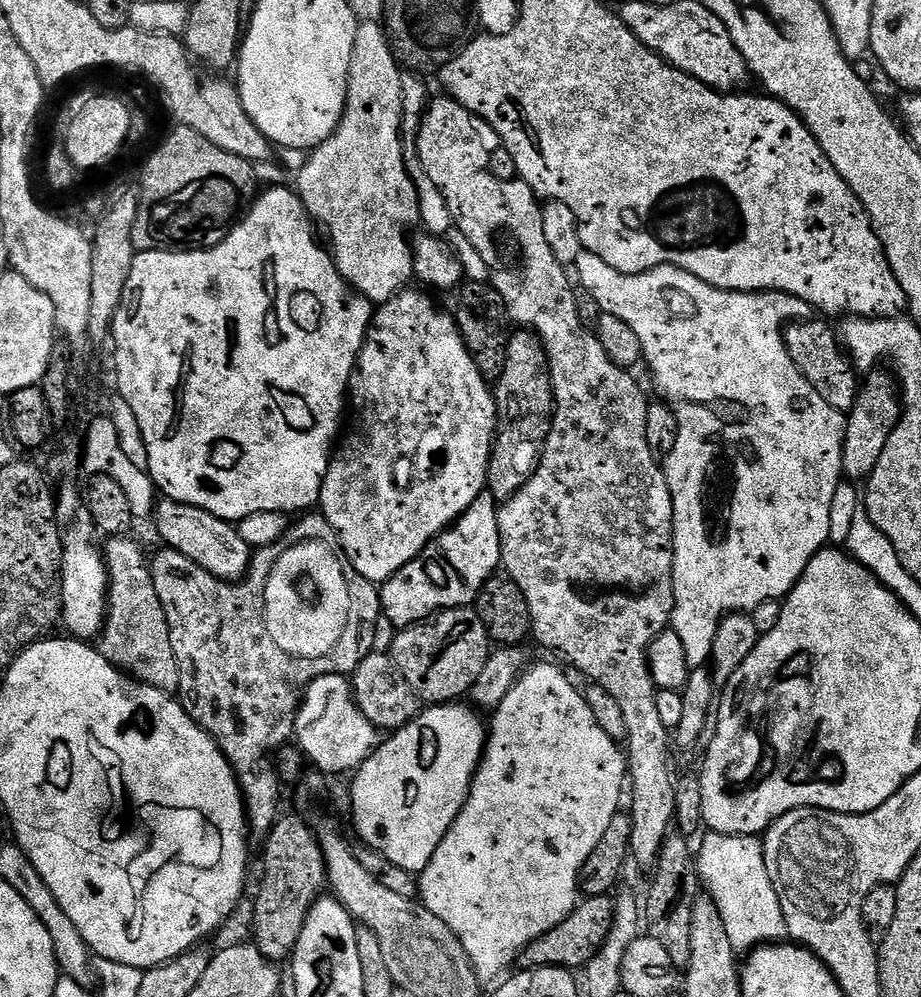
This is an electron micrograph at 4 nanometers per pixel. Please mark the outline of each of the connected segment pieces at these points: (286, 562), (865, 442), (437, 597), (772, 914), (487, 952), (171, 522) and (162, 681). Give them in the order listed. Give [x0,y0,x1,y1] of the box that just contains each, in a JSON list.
[[264,540,350,660],[843,375,902,482],[380,490,504,630],[697,831,788,954],[418,664,629,981],[156,499,254,581],[98,536,180,694]]

